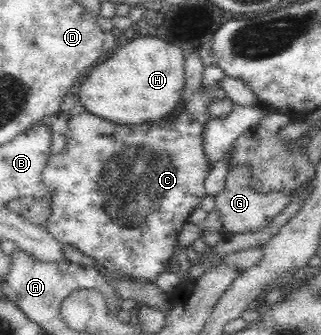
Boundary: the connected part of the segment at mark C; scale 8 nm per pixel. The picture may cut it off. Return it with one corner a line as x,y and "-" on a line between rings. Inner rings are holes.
202,88
202,90
199,89
192,96
192,100
186,103
186,106
182,110
176,110
175,118
167,117
163,118
162,121
142,122
136,125
116,124
88,112
84,112
80,116
74,116
74,120
70,122
70,130
68,130
68,140
66,139
65,147
60,154
50,157
41,176
46,188
51,192
51,197
49,198
51,202
51,214
45,225
50,234
58,242
71,244
80,250
82,254
91,256
99,266
107,268
112,274
127,276
128,278
139,278
146,282
155,282
156,276
160,272
164,272
164,268
168,266
168,258
172,256
174,247
177,246
176,236
178,236
180,228
188,220
188,214
195,208
200,207
200,202
207,195
205,191
205,179
209,172
209,163
206,155
204,155
204,151
202,151
202,128
208,122
208,118
211,118
210,113
208,113
210,102
216,99
225,99
226,96
225,91
220,88

